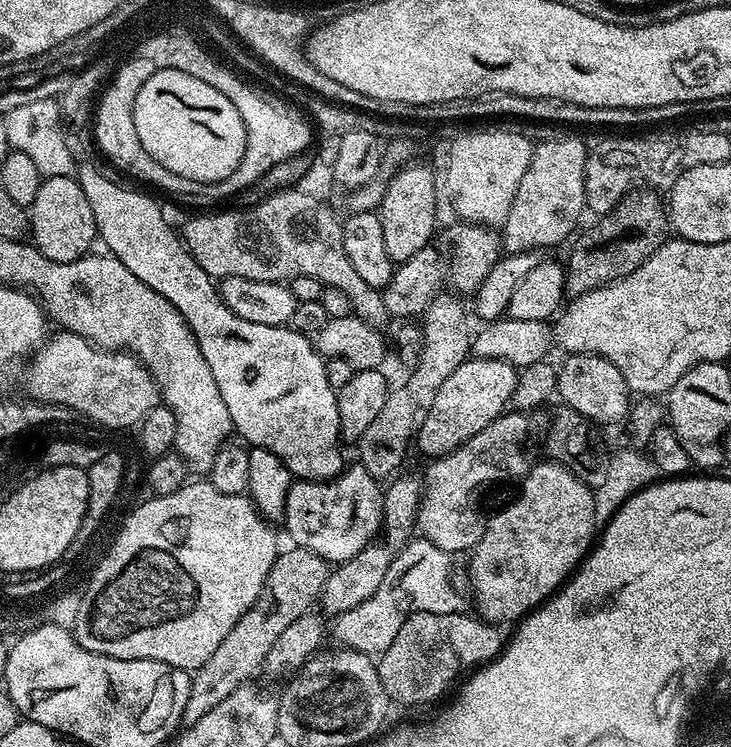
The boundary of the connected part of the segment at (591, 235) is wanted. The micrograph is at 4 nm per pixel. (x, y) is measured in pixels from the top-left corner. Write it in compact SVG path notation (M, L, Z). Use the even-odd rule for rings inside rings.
M644 191L648 192L632 192L620 201L617 199L608 215L599 217L595 221L597 224L590 225L575 237L576 245L566 259L564 278L564 291L569 297L581 296L638 270L638 266L664 244L670 232L665 201L659 191Z

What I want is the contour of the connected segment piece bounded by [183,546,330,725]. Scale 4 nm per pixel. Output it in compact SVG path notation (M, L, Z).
M289 547L289 552L281 551L276 557L274 566L264 583L262 594L238 618L234 624L234 630L222 638L218 650L206 658L201 668L195 669L190 686L190 698L186 698L186 710L183 723L185 725L198 722L202 714L214 710L218 702L230 698L234 690L238 690L244 684L253 679L252 675L263 669L264 659L268 655L271 646L281 637L292 622L302 618L309 611L311 604L315 605L320 598L320 591L330 571L329 561L323 560L318 554L314 554L305 548Z

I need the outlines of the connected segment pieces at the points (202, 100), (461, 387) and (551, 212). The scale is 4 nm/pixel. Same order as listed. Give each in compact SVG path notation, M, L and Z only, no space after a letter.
M157 68L134 99L134 127L146 153L166 170L199 184L230 178L246 154L246 126L242 114L210 82L182 74L177 68Z
M476 356L462 362L434 394L434 406L426 414L422 426L416 431L415 447L420 447L428 458L439 458L458 450L478 430L486 430L509 407L516 389L517 369L504 360L491 360Z
M556 136L533 147L532 161L526 174L522 174L522 182L518 182L518 190L514 190L514 202L510 202L510 210L502 225L505 253L552 248L577 231L576 223L586 212L584 167L589 151L589 145L584 145L576 136Z

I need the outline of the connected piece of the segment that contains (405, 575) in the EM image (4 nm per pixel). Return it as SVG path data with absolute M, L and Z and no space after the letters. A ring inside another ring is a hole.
M409 539L399 549L378 590L370 598L366 598L362 606L354 606L354 610L335 617L335 643L345 648L353 648L356 652L383 654L390 642L398 638L402 622L406 622L406 618L413 612L450 614L461 611L465 607L464 600L452 581L452 560L449 553L443 552L429 540Z

